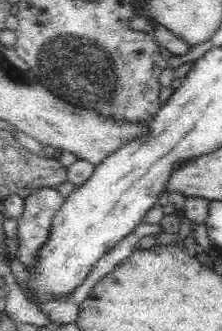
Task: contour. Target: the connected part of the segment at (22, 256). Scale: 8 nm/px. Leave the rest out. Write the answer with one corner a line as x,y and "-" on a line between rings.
40,188
24,198
24,210
16,218
19,248
16,257
29,272
39,260
39,248
45,245
50,235
51,218
64,203
64,197
55,188

